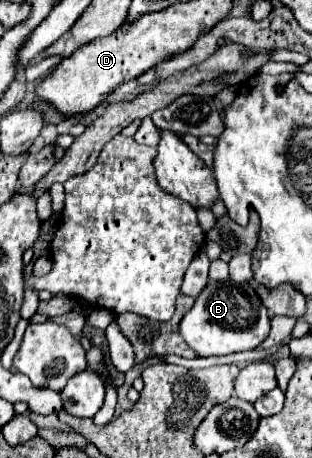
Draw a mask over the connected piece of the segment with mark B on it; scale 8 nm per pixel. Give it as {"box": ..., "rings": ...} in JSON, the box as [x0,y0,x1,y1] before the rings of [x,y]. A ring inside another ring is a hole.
{"box":[180,279,270,357],"rings":[[[232,279],[210,281],[180,323],[180,333],[184,341],[200,357],[230,355],[236,351],[256,349],[268,337],[268,331],[270,317],[256,291],[248,283],[236,283]]]}

